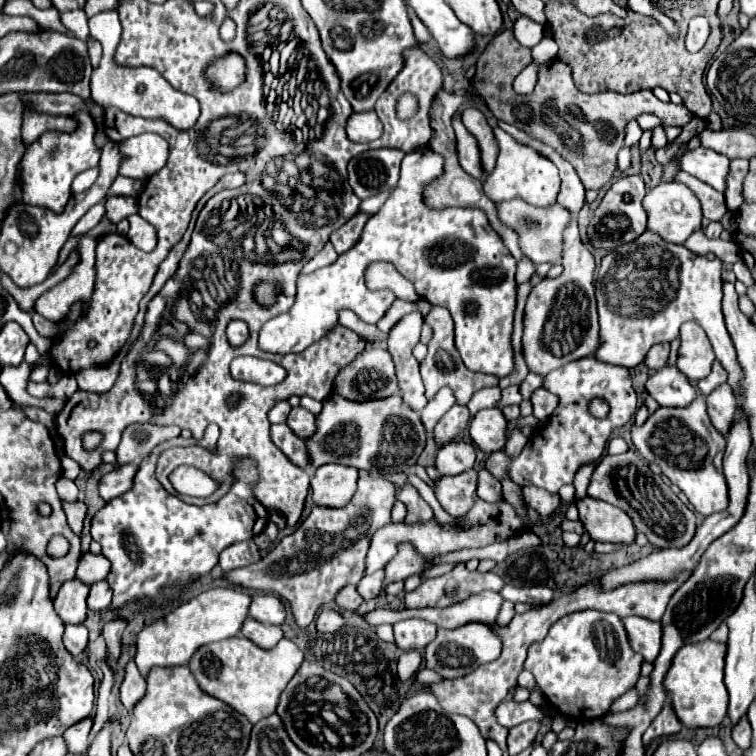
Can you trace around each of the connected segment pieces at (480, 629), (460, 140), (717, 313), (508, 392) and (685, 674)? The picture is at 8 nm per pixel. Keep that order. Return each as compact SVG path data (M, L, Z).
M467 623L457 629L439 629L437 639L425 647L425 667L437 671L445 679L455 679L473 673L479 665L495 661L501 655L501 639L493 633L491 625Z
M461 111L455 113L453 117L453 127L457 133L457 153L459 153L459 163L461 167L471 173L475 179L485 181L485 171L481 167L481 153L479 153L479 145L475 141L475 137L465 129L463 121L461 121Z
M645 231L641 237L637 237L629 245L621 245L619 249L611 251L607 257L601 261L599 273L595 273L595 289L597 289L597 309L599 309L599 325L601 325L601 347L597 349L595 357L613 365L623 365L623 367L637 367L643 363L647 351L655 343L669 343L679 337L679 327L687 321L699 323L713 349L717 355L717 361L723 365L727 371L727 385L731 385L733 395L737 397L737 411L743 413L747 419L747 413L743 411L743 391L741 391L741 381L743 381L743 371L739 361L735 361L735 345L731 345L731 337L727 333L723 313L721 313L721 261L713 259L709 261L707 257L699 257L685 249L683 245L673 245L665 243L659 235Z
M513 385L513 387L507 387L501 391L501 401L499 401L499 407L505 407L505 405L519 405L521 403L521 393L519 393L519 387Z
M701 641L701 643L691 643L683 645L675 659L673 665L665 677L665 689L669 693L671 705L681 719L683 725L687 727L713 727L723 721L727 715L727 689L723 683L723 667L725 667L725 653L727 653L727 643L719 641Z

